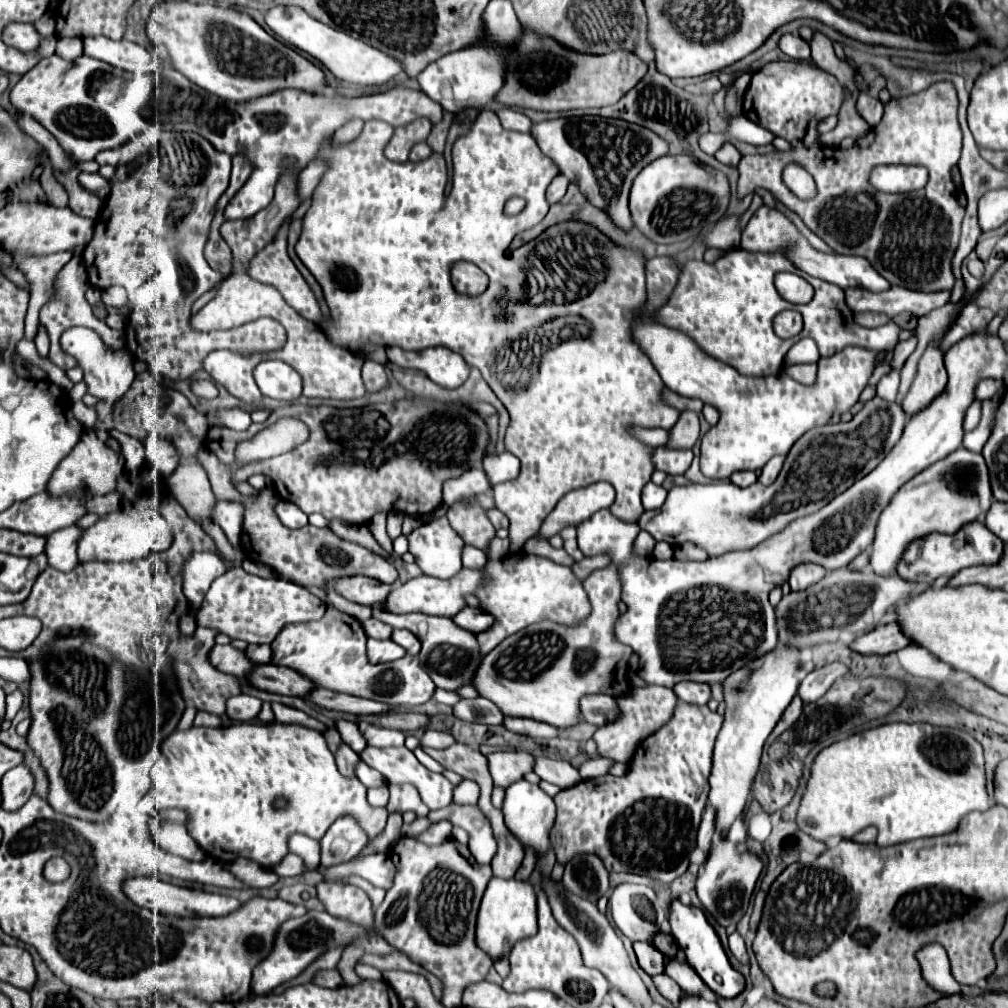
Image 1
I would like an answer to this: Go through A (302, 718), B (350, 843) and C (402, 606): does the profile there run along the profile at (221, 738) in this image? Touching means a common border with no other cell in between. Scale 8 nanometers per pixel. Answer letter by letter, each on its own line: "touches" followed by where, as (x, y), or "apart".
A: touches (299, 724)
B: touches (353, 820)
C: apart

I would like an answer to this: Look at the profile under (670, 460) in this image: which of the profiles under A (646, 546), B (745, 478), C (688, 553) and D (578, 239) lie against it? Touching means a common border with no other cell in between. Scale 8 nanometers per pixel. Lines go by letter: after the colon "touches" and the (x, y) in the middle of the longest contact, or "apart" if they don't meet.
A: apart
B: apart
C: apart
D: touches (652, 459)

